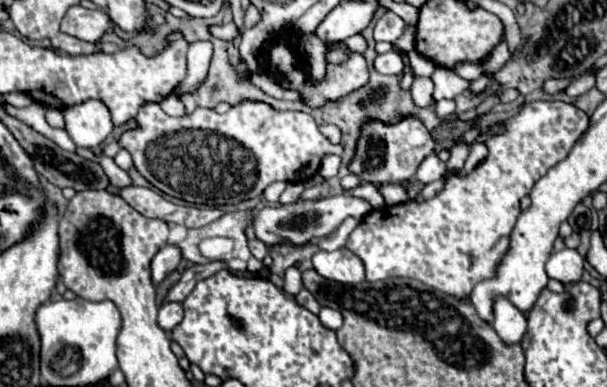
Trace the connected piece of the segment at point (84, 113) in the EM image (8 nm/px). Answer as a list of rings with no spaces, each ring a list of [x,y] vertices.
[[[94,100],[64,110],[64,120],[66,132],[80,148],[100,146],[114,130],[114,124],[110,122],[110,112],[106,110],[106,106],[102,106],[102,102]]]

